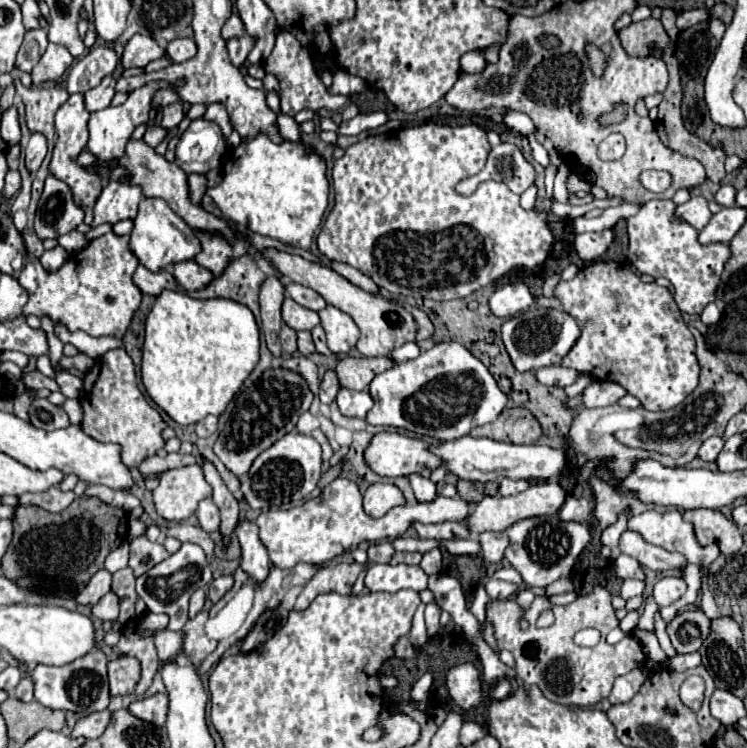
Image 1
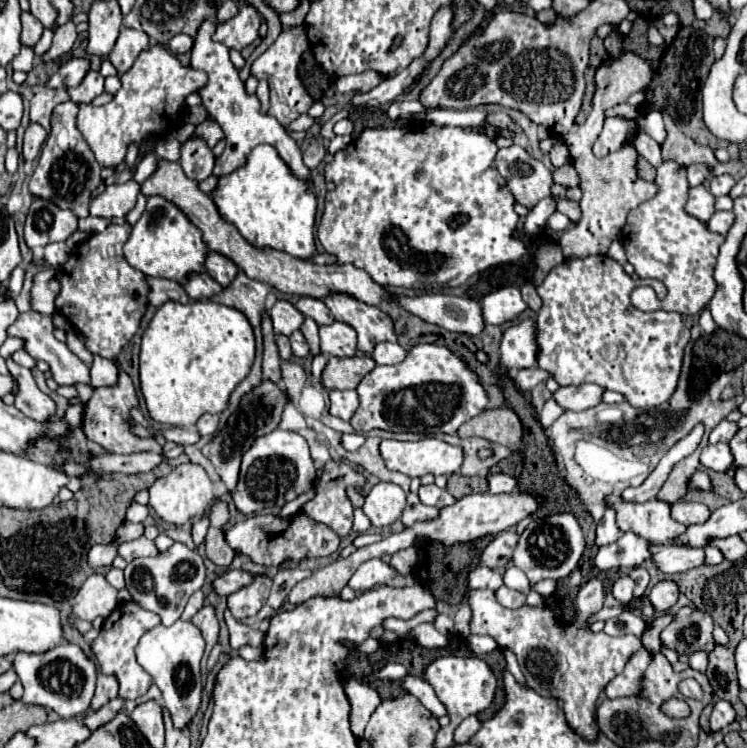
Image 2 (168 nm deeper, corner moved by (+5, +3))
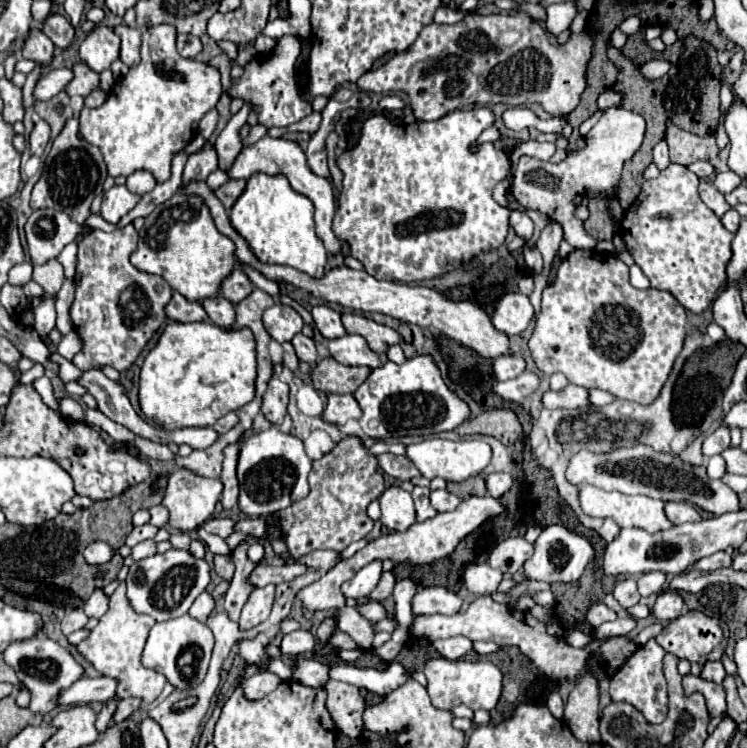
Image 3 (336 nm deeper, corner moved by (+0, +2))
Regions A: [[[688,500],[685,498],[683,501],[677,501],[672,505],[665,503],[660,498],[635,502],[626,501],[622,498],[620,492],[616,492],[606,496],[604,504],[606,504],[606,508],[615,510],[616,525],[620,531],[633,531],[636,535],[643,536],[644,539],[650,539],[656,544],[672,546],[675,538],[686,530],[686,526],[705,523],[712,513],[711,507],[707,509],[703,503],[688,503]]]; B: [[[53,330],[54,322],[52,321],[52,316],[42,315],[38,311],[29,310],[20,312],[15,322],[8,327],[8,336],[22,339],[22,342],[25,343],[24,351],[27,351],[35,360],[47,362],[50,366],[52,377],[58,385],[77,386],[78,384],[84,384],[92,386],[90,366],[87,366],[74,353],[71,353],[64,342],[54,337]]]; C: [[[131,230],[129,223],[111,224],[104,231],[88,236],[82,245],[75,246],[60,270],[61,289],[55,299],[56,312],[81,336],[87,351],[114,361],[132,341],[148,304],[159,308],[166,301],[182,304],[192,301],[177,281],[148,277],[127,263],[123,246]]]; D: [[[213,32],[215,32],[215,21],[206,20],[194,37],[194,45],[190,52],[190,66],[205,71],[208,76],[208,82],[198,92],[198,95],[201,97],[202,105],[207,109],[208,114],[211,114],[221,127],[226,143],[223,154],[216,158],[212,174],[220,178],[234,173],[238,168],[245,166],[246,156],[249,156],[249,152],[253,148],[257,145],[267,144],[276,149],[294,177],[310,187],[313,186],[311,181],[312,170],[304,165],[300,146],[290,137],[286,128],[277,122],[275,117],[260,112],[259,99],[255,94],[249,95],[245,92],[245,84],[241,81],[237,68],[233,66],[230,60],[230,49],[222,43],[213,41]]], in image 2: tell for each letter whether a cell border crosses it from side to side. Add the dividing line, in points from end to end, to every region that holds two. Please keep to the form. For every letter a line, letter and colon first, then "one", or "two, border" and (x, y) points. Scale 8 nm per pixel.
A: two, border (670, 505), (670, 516), (685, 526)
B: one
C: two, border (146, 276), (145, 280), (149, 285), (148, 303)
D: one

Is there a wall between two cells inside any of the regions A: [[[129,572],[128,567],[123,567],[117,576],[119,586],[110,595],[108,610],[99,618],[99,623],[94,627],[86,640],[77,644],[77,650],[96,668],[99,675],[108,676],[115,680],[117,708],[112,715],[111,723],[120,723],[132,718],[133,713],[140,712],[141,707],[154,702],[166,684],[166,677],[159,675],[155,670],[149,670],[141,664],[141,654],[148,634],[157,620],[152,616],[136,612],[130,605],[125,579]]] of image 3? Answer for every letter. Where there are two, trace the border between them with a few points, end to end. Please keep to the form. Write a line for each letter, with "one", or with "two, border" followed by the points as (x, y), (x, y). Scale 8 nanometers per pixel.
A: two, border (118, 700), (132, 696), (139, 698), (144, 704)

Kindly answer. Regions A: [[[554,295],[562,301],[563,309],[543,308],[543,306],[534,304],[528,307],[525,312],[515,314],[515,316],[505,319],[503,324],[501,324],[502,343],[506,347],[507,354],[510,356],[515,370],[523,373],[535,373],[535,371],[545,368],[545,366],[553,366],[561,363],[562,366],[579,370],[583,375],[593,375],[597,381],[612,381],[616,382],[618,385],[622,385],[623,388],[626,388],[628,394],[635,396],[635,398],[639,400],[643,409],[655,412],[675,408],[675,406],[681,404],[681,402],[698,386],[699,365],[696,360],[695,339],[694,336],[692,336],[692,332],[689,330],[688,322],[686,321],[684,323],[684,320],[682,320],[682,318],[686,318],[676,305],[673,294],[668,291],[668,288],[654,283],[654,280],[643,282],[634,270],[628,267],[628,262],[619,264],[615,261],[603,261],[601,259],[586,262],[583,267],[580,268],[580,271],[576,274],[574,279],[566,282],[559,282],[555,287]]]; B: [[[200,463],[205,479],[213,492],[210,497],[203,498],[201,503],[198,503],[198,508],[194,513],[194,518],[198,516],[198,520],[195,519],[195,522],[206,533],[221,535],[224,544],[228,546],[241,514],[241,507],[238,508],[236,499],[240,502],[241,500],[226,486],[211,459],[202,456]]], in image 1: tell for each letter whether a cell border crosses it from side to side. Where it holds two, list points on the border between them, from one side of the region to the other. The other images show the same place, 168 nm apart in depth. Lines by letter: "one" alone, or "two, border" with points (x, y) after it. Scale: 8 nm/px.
A: two, border (563, 310), (578, 322), (581, 330), (579, 337), (562, 358), (561, 362)
B: two, border (211, 494), (214, 505), (219, 513), (218, 532)

